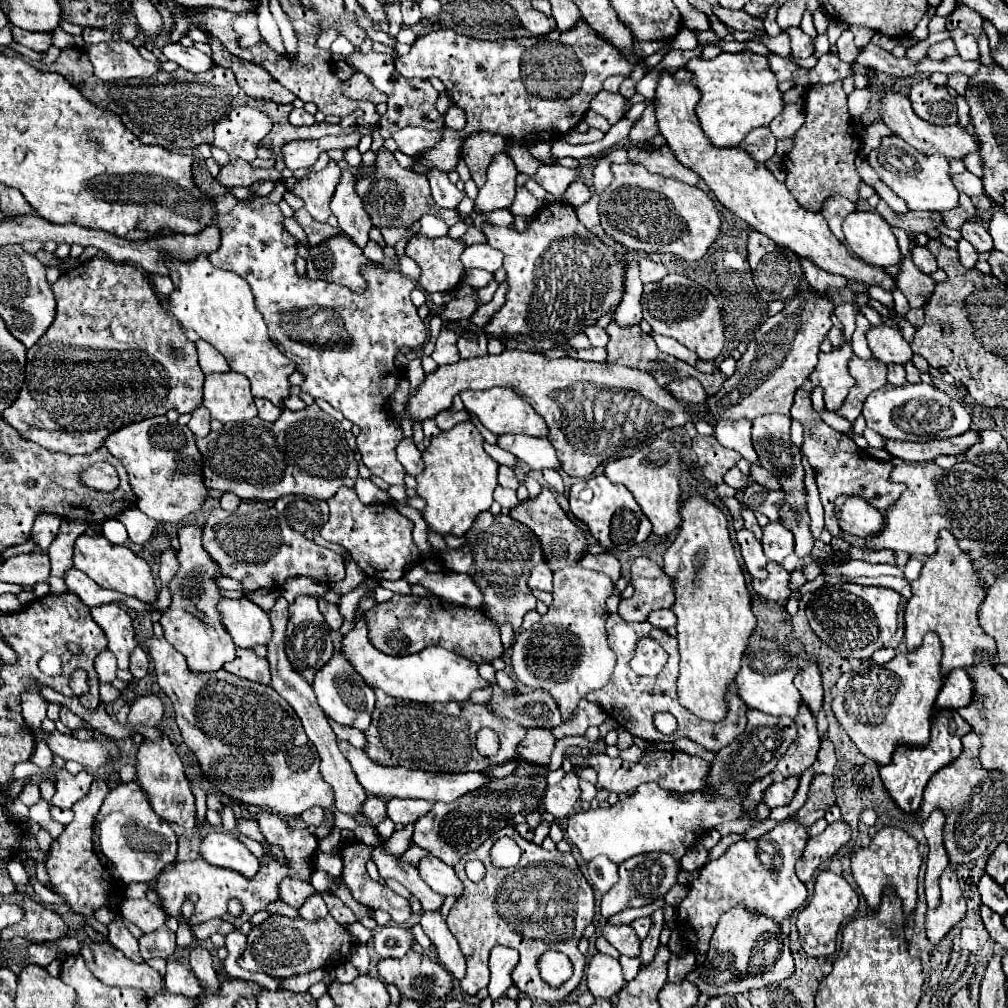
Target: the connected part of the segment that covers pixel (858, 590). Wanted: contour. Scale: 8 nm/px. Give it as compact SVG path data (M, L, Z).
M837 583L815 591L805 607L811 629L847 659L869 659L883 647L897 647L903 641L905 599L889 587L865 587L857 583Z

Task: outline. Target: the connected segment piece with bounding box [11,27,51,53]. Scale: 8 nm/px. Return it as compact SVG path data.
M13 27L11 33L13 33L13 41L15 43L21 43L21 45L33 49L33 51L41 53L41 51L45 51L45 49L51 47L49 33L27 33L27 31L17 29L17 27Z

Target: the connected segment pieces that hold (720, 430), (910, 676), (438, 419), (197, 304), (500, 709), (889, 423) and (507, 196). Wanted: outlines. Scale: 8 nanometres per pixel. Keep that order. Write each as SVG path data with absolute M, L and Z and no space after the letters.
M719 421L715 425L715 437L727 449L737 451L749 463L757 463L757 453L751 439L751 421Z
M927 633L923 645L915 651L897 651L895 659L885 665L871 665L867 669L859 671L847 671L837 681L833 689L833 711L837 715L837 721L845 729L845 733L851 737L851 741L857 745L857 749L873 759L877 765L889 765L893 761L893 753L899 745L909 747L925 747L929 743L929 729L931 729L931 713L935 699L941 691L943 677L941 677L941 645L935 633Z
M445 409L445 411L435 415L435 423L439 429L451 429L453 425L467 421L467 419L469 419L467 411L453 411L453 409Z
M199 255L193 263L169 263L169 277L175 283L175 291L169 295L169 311L187 329L193 329L203 341L211 343L229 363L231 371L245 375L251 381L253 397L273 401L283 409L283 401L291 395L289 375L297 371L297 365L275 347L267 335L267 325L255 309L253 293L249 285L231 271L215 269L205 255Z
M493 685L491 707L507 719L515 719L525 727L557 727L563 723L555 701L547 691L535 689L517 697L507 697L499 685Z
M887 383L883 389L877 389L867 397L863 405L863 417L867 421L867 427L877 431L881 437L895 441L915 441L915 443L927 443L963 435L971 429L973 423L969 411L961 401L951 399L945 391L929 383L917 383L917 385L905 383L901 387Z
M505 153L497 155L487 169L487 181L475 199L475 215L487 215L495 209L507 209L515 201L517 169Z

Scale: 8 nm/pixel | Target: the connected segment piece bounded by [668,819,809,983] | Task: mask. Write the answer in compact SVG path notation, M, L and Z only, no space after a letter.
M785 819L759 839L733 843L723 857L709 861L703 867L701 875L689 885L687 897L677 907L679 921L691 945L685 955L672 954L668 964L668 982L680 983L695 968L697 956L709 949L709 939L719 917L731 907L743 905L749 913L759 913L763 917L771 917L775 923L781 923L805 903L807 889L795 875L795 861L801 857L807 839L803 825Z

